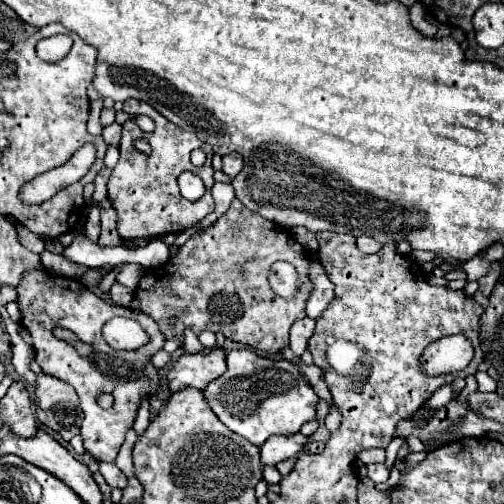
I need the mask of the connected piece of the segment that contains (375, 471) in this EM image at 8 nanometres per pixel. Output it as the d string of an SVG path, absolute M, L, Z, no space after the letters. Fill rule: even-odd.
M368 464L366 466L366 476L376 482L376 484L382 484L388 480L388 470L384 464Z

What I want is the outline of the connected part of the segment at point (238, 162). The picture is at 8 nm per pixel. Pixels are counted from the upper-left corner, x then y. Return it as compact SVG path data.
M232 152L232 154L222 156L222 172L224 174L228 174L230 178L234 178L234 176L238 176L240 170L242 170L242 158L240 158L240 154Z

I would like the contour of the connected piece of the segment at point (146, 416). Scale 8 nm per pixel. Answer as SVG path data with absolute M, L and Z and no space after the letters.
M142 404L134 422L134 432L140 436L148 428L148 422L150 422L150 404Z

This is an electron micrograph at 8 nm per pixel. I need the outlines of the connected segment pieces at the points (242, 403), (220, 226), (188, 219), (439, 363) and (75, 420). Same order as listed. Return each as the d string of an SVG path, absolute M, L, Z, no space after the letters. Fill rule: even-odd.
M232 350L228 356L228 370L208 384L204 396L210 408L232 432L244 436L256 446L262 446L274 434L296 434L300 426L316 416L318 396L304 380L298 364L286 360L268 360L256 356L252 350Z
M234 200L216 224L194 234L164 266L146 270L134 296L142 312L156 320L166 340L178 336L182 342L186 328L194 334L208 330L214 334L222 332L242 346L276 354L278 342L288 342L290 326L306 318L304 306L310 294L304 282L300 282L296 296L290 300L274 294L268 272L276 260L288 260L300 278L308 278L310 258L292 234ZM172 316L176 324L170 328L168 320Z
M130 98L124 102L124 112L130 118L122 124L122 140L118 146L120 160L108 180L108 198L112 200L112 204L118 212L120 236L122 238L140 238L140 236L158 238L158 236L164 236L170 232L178 234L178 232L198 224L206 214L210 214L214 210L214 200L212 200L212 192L210 192L212 184L214 184L214 178L212 178L214 170L210 164L212 148L206 142L200 142L196 138L196 134L176 128L162 114L152 110L152 106L148 106L146 102L136 102ZM140 114L146 114L154 120L154 124L156 124L154 132L142 132L138 128L134 118ZM136 138L146 138L150 142L152 152L148 156L134 148ZM194 148L202 148L206 152L206 164L202 168L196 168L190 162L190 152ZM184 170L190 170L192 174L202 174L202 180L206 184L206 194L196 202L182 198L182 194L178 190L176 180Z
M460 334L444 336L426 348L426 352L420 358L420 366L428 376L454 374L464 370L470 364L472 356L474 348L468 342L468 338Z
M38 374L34 400L36 418L42 426L58 432L66 442L80 432L80 400L70 384L46 374Z

